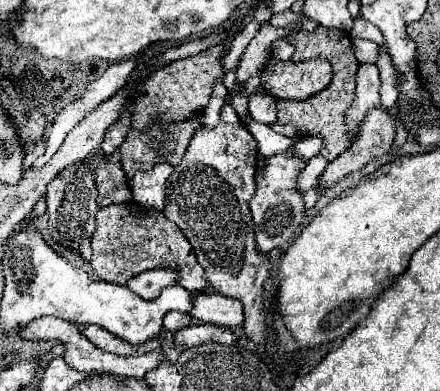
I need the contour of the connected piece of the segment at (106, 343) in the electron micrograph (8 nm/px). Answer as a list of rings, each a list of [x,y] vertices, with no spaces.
[[[84,325],[84,327],[80,327],[80,331],[86,335],[86,339],[90,339],[90,343],[100,347],[102,351],[110,351],[116,355],[144,355],[144,353],[160,347],[160,337],[144,343],[142,347],[132,347],[126,341],[118,339],[116,335],[112,335],[110,331],[106,331],[98,325]]]

